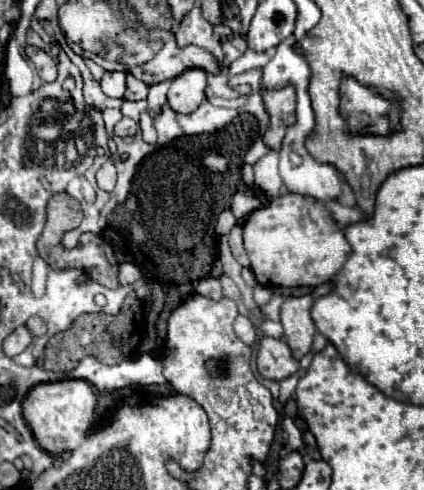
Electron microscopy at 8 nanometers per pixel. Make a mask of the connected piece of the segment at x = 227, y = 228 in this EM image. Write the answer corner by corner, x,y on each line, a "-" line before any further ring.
227,208
218,216
215,232
219,236
228,234
236,224
237,221
233,213
230,208

